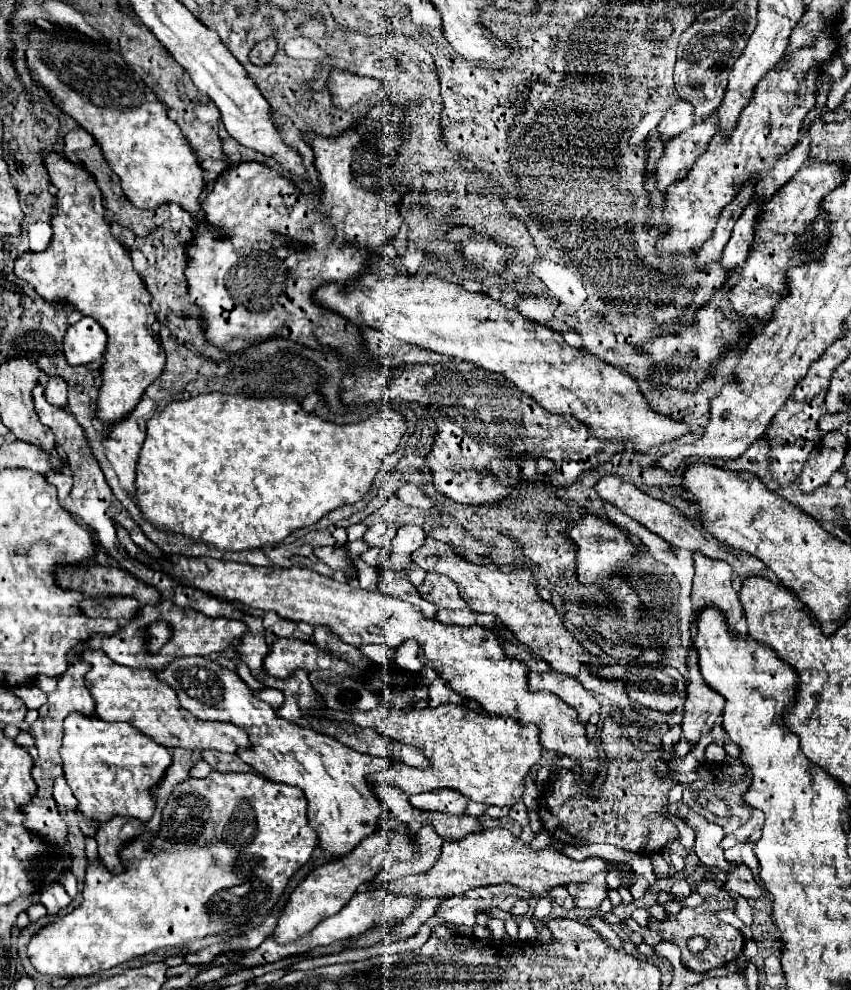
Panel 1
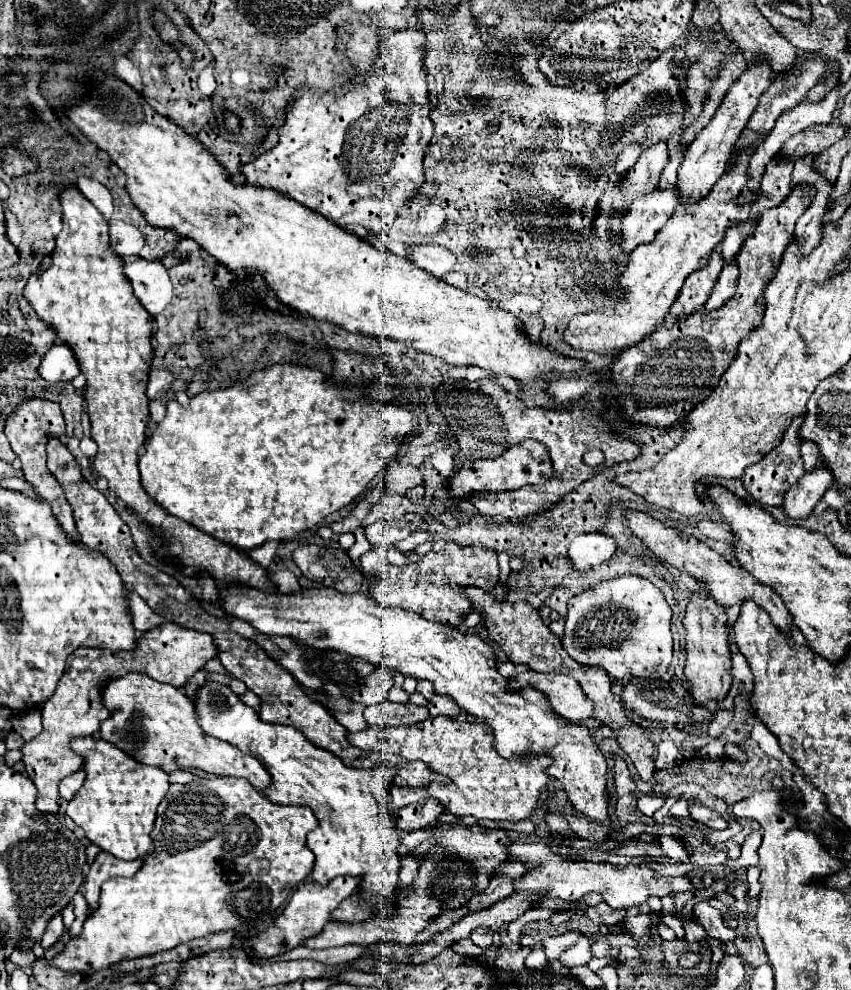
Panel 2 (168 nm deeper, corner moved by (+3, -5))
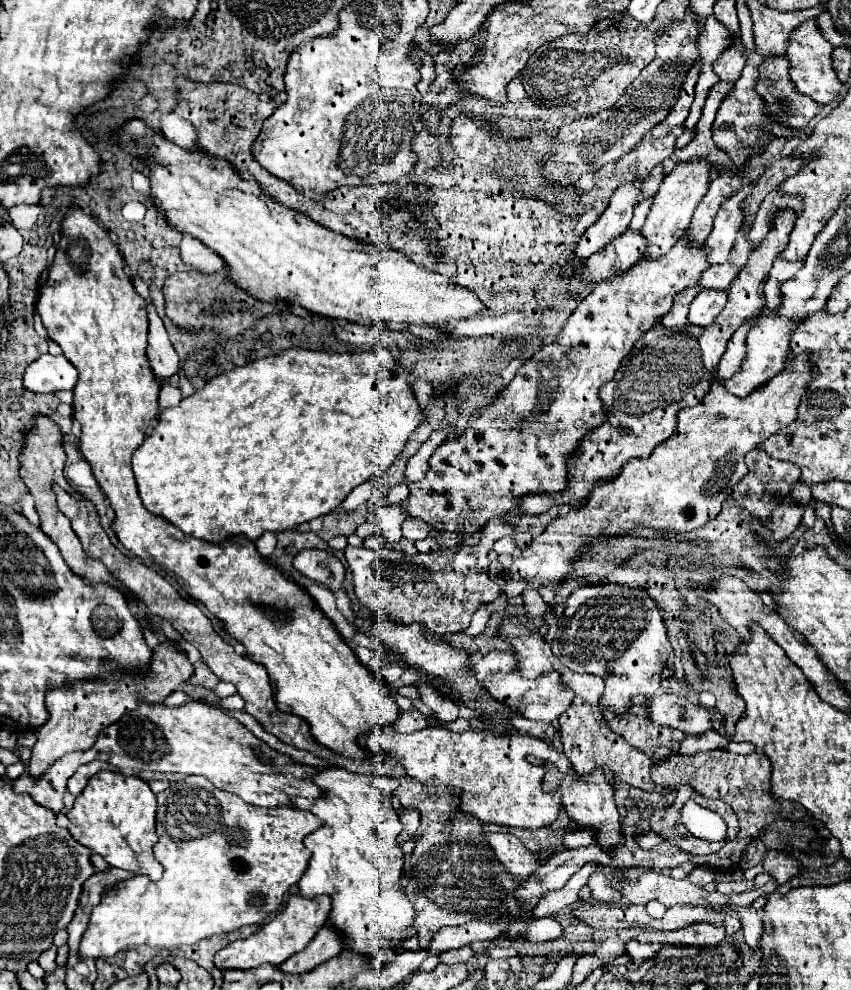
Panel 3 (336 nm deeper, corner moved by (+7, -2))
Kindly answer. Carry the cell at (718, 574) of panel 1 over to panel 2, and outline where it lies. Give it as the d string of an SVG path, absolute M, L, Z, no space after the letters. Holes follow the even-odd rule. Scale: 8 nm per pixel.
M700 586L700 590L692 596L686 616L682 620L684 630L686 630L686 680L692 684L690 696L694 698L696 704L706 704L708 700L722 700L730 686L732 686L732 652L730 652L730 640L728 640L728 630L714 620L714 616L706 610L706 602L702 596L708 596L706 588Z

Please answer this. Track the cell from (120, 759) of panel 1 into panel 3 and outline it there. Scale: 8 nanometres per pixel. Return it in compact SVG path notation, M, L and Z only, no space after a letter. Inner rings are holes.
M98 771L90 777L84 791L76 797L74 807L66 813L72 827L72 837L106 859L108 865L120 867L132 873L160 879L162 865L154 859L152 847L156 845L156 793L146 781L134 775L122 775L112 771Z

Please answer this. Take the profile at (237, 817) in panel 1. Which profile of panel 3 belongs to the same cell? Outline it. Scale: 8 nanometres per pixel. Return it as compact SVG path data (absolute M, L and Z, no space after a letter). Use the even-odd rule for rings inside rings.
M186 777L182 781L176 781L172 783L166 791L158 793L158 811L156 811L156 831L158 831L158 843L154 845L154 855L158 859L158 863L164 867L164 877L160 881L152 881L150 877L146 875L136 875L136 877L130 877L130 879L124 879L124 881L118 881L116 885L112 885L108 891L104 891L102 895L102 901L92 909L92 917L90 917L90 923L88 923L88 929L86 933L82 935L82 941L80 941L80 949L78 949L78 955L80 959L100 959L100 957L112 957L124 949L132 949L132 947L140 947L140 945L148 945L148 947L158 947L158 949L174 949L174 947L180 947L180 945L186 945L186 943L198 943L200 939L206 939L206 937L212 937L212 935L222 935L222 933L230 933L230 931L236 931L244 925L252 925L252 923L264 923L266 917L270 913L274 913L280 905L282 905L282 897L284 893L290 889L290 885L298 883L300 877L304 875L306 867L308 867L308 861L312 857L312 853L304 847L302 839L316 831L320 827L320 819L316 815L312 815L310 811L300 811L300 809L294 809L294 807L272 807L272 809L266 809L266 807L252 807L244 801L238 799L238 795L232 795L228 791L222 791L222 789L216 789L212 787L212 783L208 783L208 779L204 777Z

